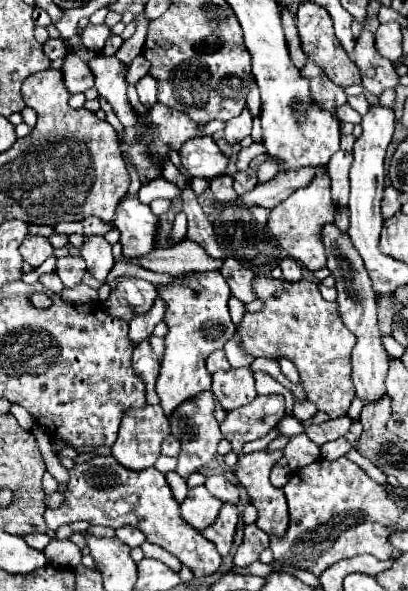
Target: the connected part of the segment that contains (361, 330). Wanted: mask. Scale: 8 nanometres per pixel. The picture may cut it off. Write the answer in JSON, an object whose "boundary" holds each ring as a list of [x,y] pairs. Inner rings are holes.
{"boundary":[[[325,224],[321,228],[321,242],[327,252],[327,268],[333,272],[339,282],[335,284],[339,296],[339,312],[345,322],[345,326],[357,336],[357,344],[351,352],[351,362],[353,362],[353,372],[351,380],[355,384],[355,392],[363,402],[371,402],[371,398],[379,398],[385,394],[385,374],[387,374],[387,352],[381,342],[381,332],[377,326],[377,296],[373,294],[369,276],[365,274],[365,266],[361,262],[361,256],[353,250],[349,234],[339,230],[335,224]]]}

